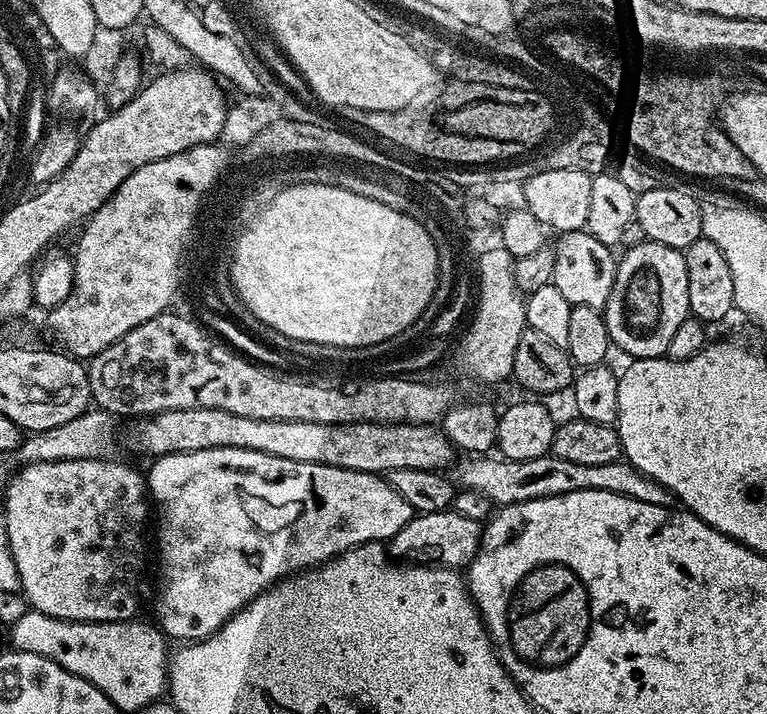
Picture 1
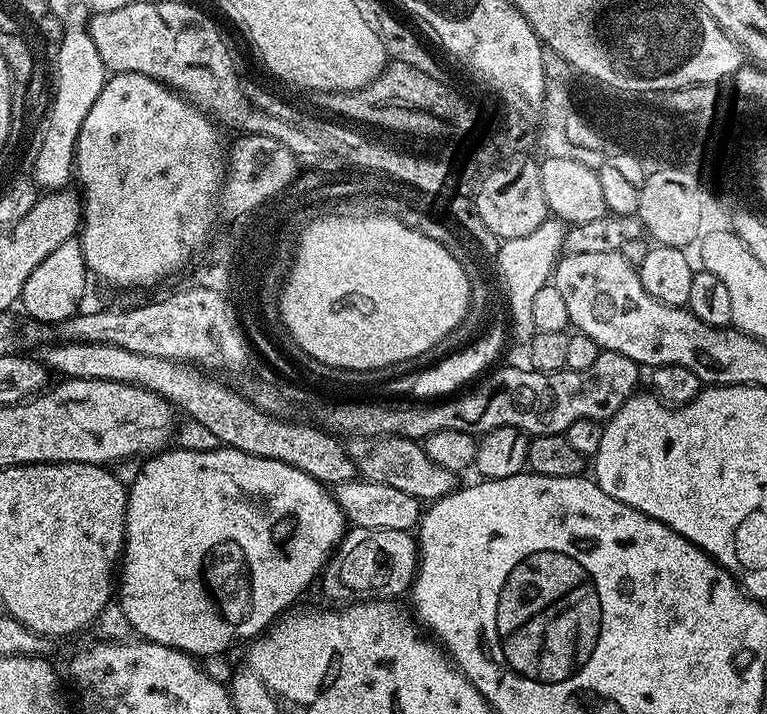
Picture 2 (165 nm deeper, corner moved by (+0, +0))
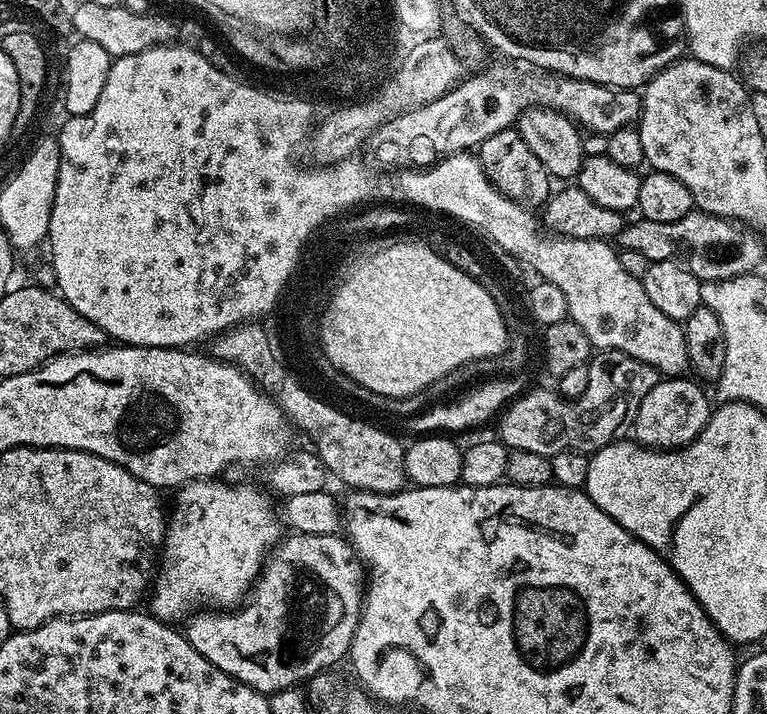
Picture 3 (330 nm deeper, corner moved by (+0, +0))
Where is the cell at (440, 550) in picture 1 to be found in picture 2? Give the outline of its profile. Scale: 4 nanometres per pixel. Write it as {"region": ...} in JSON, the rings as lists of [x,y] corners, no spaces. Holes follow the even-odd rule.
{"region":[[[349,527],[328,561],[326,576],[337,580],[356,598],[400,598],[412,587],[418,567],[418,540],[412,532]]]}

